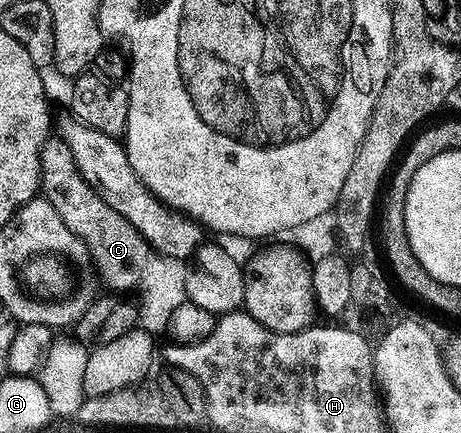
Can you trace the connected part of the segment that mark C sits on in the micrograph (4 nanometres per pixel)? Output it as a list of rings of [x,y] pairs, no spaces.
[[[51,138],[42,147],[42,183],[41,195],[52,206],[56,206],[56,214],[64,218],[64,226],[76,234],[88,246],[90,259],[96,269],[97,275],[110,288],[126,294],[126,291],[137,289],[140,274],[144,265],[152,254],[147,240],[139,234],[136,226],[124,218],[124,214],[116,214],[112,206],[108,206],[106,199],[95,190],[76,166],[76,158],[66,143],[60,138]]]

